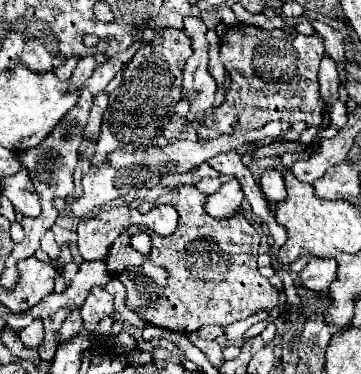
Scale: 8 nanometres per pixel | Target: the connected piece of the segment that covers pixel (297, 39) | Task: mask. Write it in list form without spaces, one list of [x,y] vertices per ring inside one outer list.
[[[234,25],[222,37],[220,59],[230,75],[230,87],[226,99],[214,109],[212,119],[204,116],[204,125],[214,127],[222,133],[232,133],[238,129],[260,129],[271,121],[294,123],[304,121],[306,127],[320,127],[326,103],[318,91],[318,65],[324,57],[324,43],[320,35],[286,35],[282,29],[260,29],[254,25]]]

